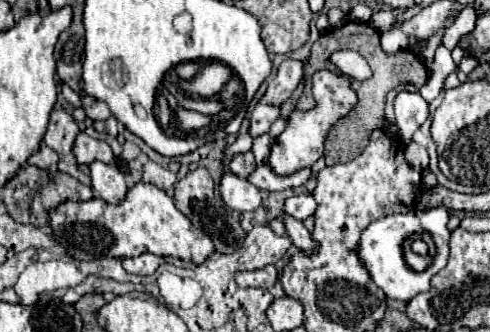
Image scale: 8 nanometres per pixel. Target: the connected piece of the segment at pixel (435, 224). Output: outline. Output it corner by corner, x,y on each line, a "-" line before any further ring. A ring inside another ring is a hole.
436,206
434,210
426,210
426,212
408,212
408,214
392,214
386,216
378,222
372,222
360,238
360,260
366,264
372,280
384,290
384,294
392,300
400,300
400,302
410,302
410,298
414,298
420,292
430,290
430,278
442,270
446,266
448,260
448,240
450,240
450,230
446,228
448,224
448,210
444,206
-
414,232
428,232
436,244
436,256
432,258
432,264
424,270
424,272
416,272
412,270
406,260
404,260
404,250
402,250
402,242
414,234

